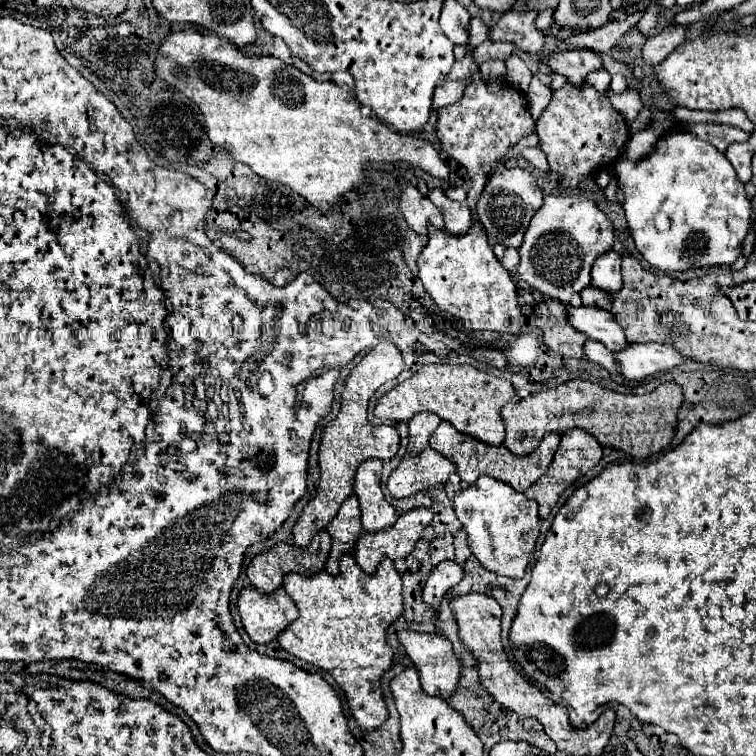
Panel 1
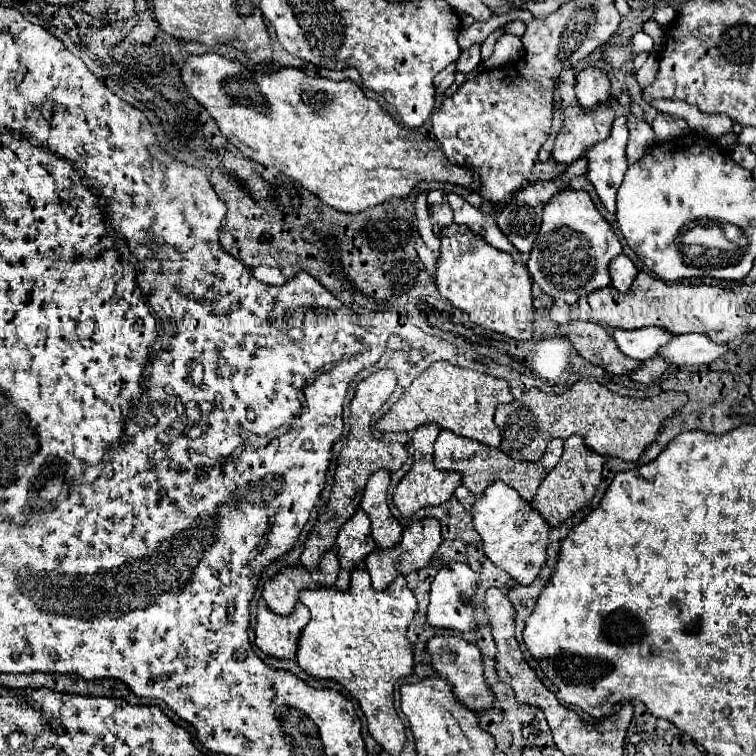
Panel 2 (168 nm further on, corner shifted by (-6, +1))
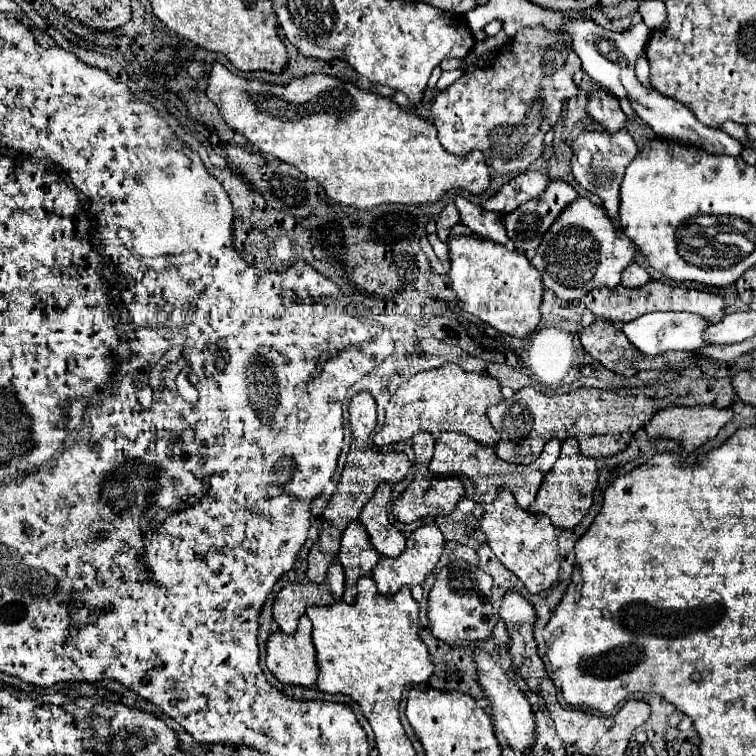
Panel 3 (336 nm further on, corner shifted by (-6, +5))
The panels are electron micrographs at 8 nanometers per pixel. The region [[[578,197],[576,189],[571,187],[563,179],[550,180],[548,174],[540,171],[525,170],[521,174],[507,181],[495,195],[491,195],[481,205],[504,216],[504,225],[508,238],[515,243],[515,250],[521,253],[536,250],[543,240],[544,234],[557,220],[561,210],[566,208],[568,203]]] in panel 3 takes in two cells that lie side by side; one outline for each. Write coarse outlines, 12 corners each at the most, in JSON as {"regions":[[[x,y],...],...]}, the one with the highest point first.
{"regions":[[[525,170],[481,205],[505,216],[547,188],[546,173]],[[567,181],[505,214],[508,238],[536,250],[561,210],[578,197]]]}

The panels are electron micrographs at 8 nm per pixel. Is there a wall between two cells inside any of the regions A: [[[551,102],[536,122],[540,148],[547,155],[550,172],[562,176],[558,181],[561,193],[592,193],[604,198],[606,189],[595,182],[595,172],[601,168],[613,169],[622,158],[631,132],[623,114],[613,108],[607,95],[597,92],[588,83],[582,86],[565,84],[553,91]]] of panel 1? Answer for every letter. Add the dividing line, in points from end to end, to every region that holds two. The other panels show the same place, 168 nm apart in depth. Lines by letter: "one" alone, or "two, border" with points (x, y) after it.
A: one

